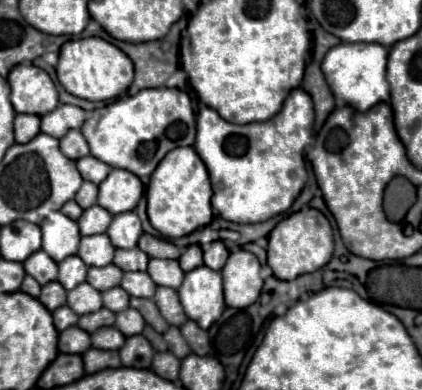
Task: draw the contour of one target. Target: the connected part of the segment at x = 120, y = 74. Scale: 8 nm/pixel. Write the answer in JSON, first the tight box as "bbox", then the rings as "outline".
{"bbox":[56,38,134,102],"outline":[[[82,38],[70,40],[60,48],[56,76],[66,92],[84,100],[102,102],[116,98],[128,90],[128,86],[134,80],[134,66],[130,58],[126,58],[126,54],[122,54],[122,50],[118,50],[114,44],[102,38]]]}

